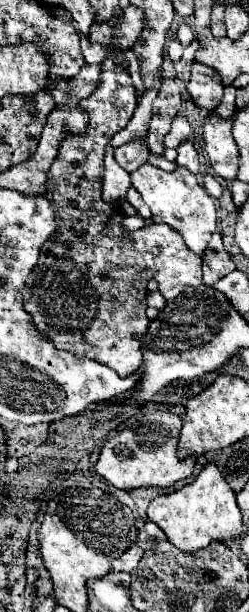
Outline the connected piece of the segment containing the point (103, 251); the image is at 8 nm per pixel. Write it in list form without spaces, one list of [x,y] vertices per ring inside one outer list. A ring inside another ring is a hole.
[[[109,44],[105,46],[107,58],[101,62],[101,76],[95,92],[83,100],[79,100],[83,112],[89,114],[89,126],[83,134],[65,134],[59,144],[59,154],[47,172],[45,182],[45,198],[55,210],[57,216],[57,230],[51,238],[41,246],[39,262],[27,276],[23,288],[23,308],[31,314],[33,324],[37,326],[39,334],[45,336],[57,350],[67,350],[79,356],[87,356],[99,364],[111,366],[121,378],[131,376],[139,370],[141,358],[141,338],[149,326],[149,318],[145,316],[147,310],[147,280],[155,278],[159,282],[159,292],[165,300],[173,300],[179,292],[189,286],[199,286],[203,258],[191,252],[185,246],[183,236],[169,228],[169,224],[151,224],[137,232],[125,232],[121,226],[123,212],[101,198],[101,176],[103,176],[103,154],[105,146],[113,138],[115,132],[125,128],[131,120],[133,110],[137,106],[135,86],[127,72],[125,64],[125,50]]]

